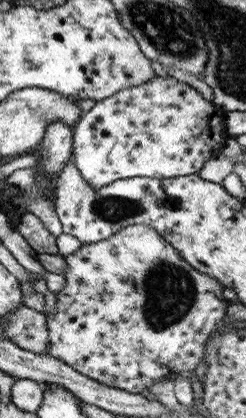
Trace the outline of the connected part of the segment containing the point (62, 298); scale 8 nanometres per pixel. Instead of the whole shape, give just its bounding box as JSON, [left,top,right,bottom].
[45,225,226,394]

